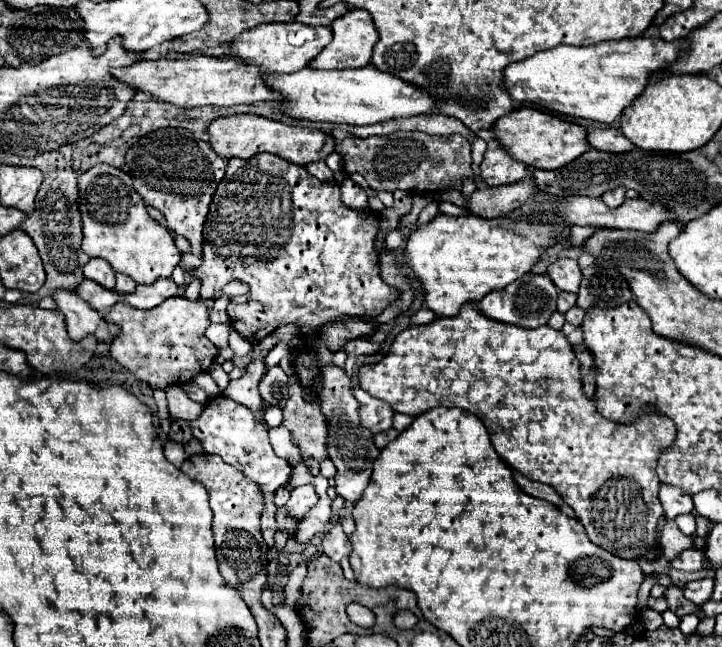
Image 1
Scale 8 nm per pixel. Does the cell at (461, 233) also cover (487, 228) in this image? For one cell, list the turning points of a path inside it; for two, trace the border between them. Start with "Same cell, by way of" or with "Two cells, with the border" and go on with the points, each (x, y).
Same cell, by way of (462, 237)

